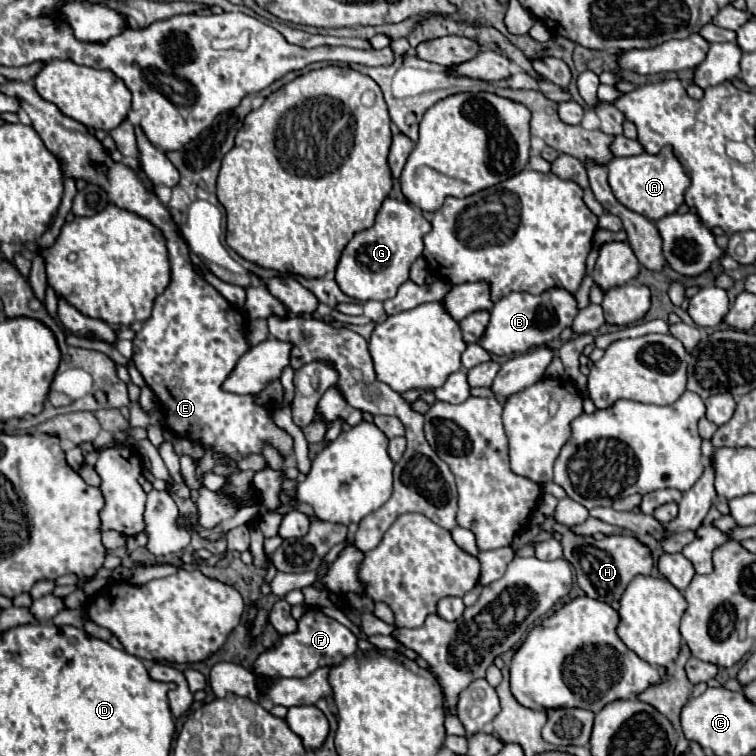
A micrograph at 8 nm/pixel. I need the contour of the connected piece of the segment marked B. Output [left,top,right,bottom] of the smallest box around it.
[480,287,578,355]

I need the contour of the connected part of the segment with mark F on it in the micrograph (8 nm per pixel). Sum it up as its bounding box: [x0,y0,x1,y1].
[254,607,356,681]

